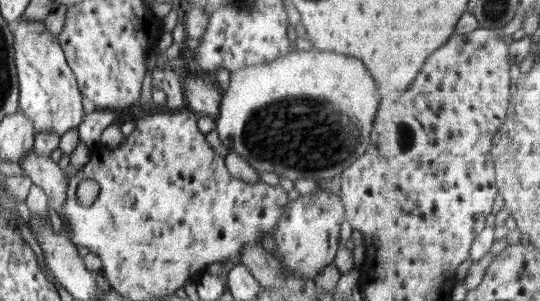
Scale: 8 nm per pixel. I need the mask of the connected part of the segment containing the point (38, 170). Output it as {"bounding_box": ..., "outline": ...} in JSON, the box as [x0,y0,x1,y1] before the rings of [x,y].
{"bounding_box":[19,149,69,221],"outline":[[[31,149],[27,151],[25,157],[21,157],[19,165],[30,177],[32,183],[41,187],[47,193],[48,207],[55,209],[55,213],[59,215],[62,221],[65,221],[65,214],[61,209],[67,201],[69,179],[65,176],[59,164],[55,163],[51,157],[37,155]]]}

